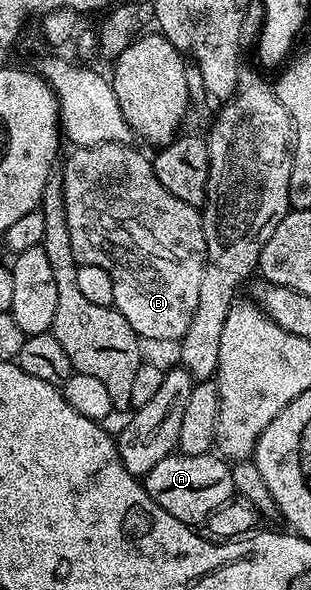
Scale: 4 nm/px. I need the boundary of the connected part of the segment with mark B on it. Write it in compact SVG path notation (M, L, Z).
M100 143L94 147L78 147L74 155L65 163L65 208L67 209L67 229L71 229L71 249L75 249L75 257L87 265L99 265L99 269L107 269L111 273L111 286L115 288L113 306L125 318L127 325L135 329L142 340L154 339L157 343L180 341L187 333L187 325L191 325L191 317L199 305L199 281L203 278L205 268L205 234L201 224L201 211L187 205L187 201L179 201L179 197L171 197L163 185L159 185L159 177L155 177L152 162L144 159L133 145L123 143Z

